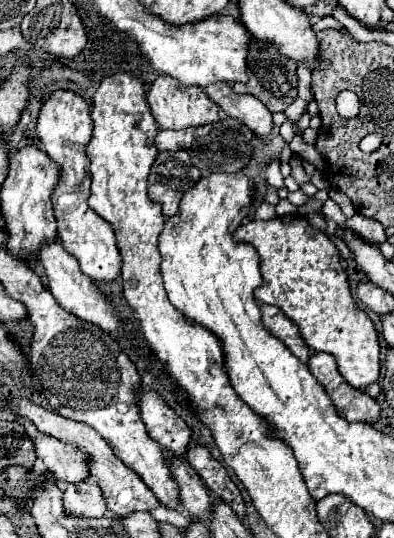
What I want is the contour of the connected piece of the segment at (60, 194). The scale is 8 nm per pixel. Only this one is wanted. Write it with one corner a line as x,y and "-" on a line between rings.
68,89
52,91
40,107
40,125
38,137
42,141
44,151
50,155
52,161
60,165
62,177
56,185
52,195
54,215
58,221
58,237
62,239
64,249
72,253
78,263
80,271
94,281
114,281
120,277
122,271
122,257
116,247
116,235
112,225
98,217
96,211
90,209
90,173
88,173
88,157
86,145
92,135
92,117
90,117
90,103
86,103
78,93

